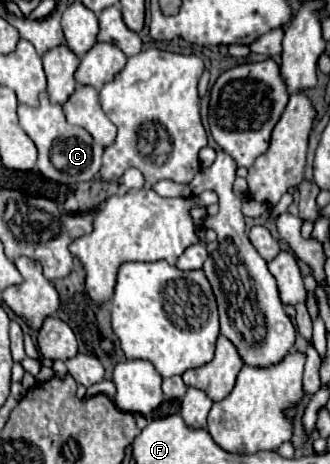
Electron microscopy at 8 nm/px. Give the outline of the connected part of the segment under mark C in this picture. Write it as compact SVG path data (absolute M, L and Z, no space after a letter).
M45 91L43 95L39 95L37 107L29 107L21 103L17 109L17 117L21 129L31 137L31 141L39 149L37 171L41 171L47 179L71 185L71 183L91 181L99 173L103 147L99 147L99 143L95 143L93 137L83 127L67 123L61 105L53 105Z

